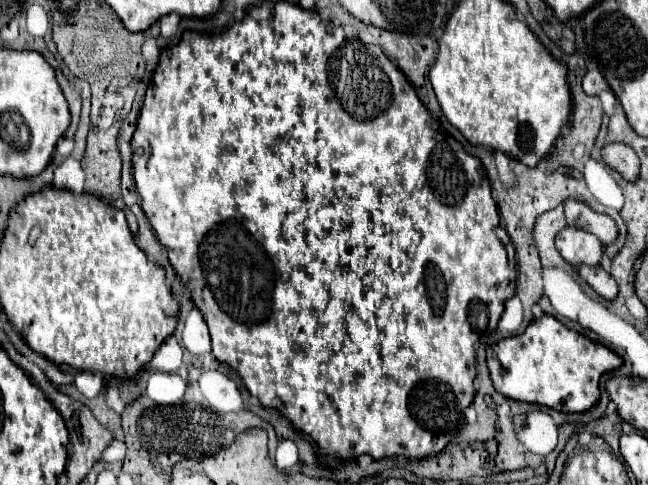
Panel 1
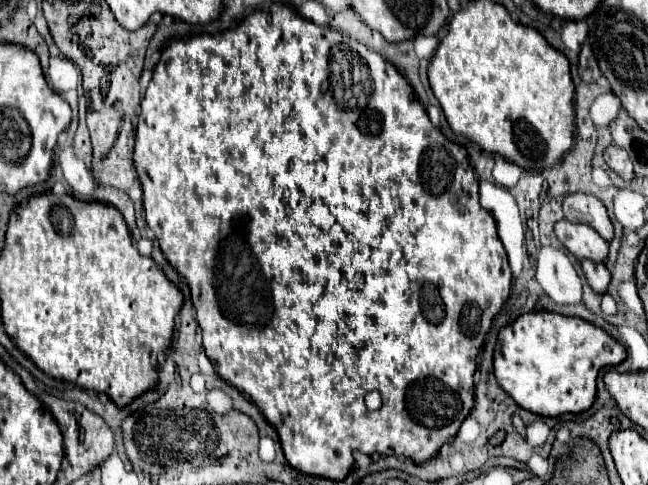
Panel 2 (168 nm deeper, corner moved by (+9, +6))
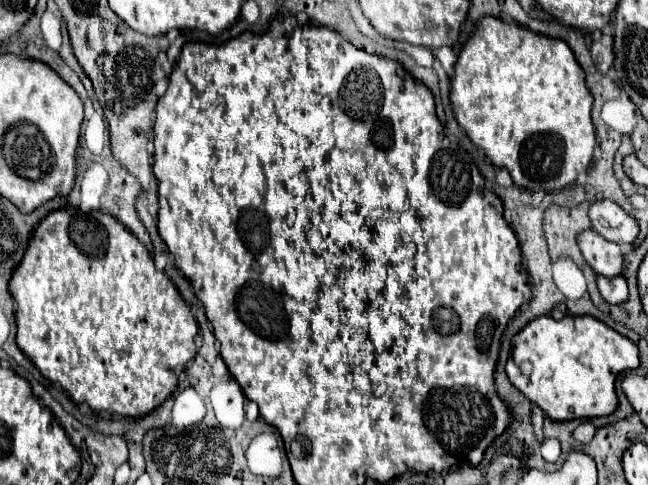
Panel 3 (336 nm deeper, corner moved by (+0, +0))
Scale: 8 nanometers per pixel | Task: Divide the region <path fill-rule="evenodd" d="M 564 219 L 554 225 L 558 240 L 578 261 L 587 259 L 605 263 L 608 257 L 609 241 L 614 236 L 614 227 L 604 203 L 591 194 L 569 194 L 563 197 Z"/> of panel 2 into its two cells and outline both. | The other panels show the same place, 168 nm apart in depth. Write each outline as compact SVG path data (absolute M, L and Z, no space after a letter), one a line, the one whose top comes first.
M569 194L563 197L564 219L574 224L587 224L604 240L614 236L614 227L604 203L591 194Z
M563 219L554 225L554 233L578 261L587 259L605 263L609 254L609 241L604 240L591 226Z

